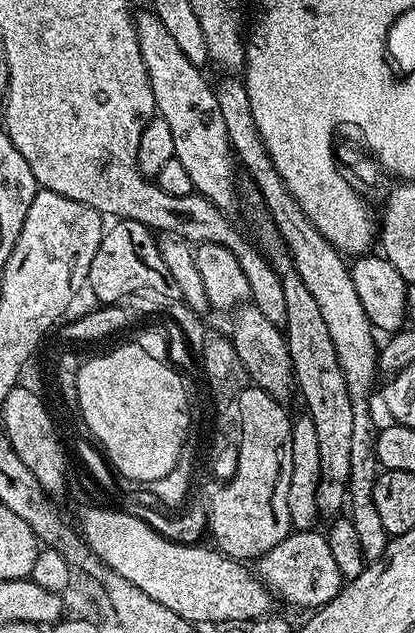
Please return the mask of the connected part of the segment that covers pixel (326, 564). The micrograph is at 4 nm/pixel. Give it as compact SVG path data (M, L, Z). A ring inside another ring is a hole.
M294 530L286 539L279 541L275 549L263 553L255 560L255 574L278 596L282 595L293 607L316 609L327 605L341 592L343 580L339 564L331 553L331 545L320 530Z

